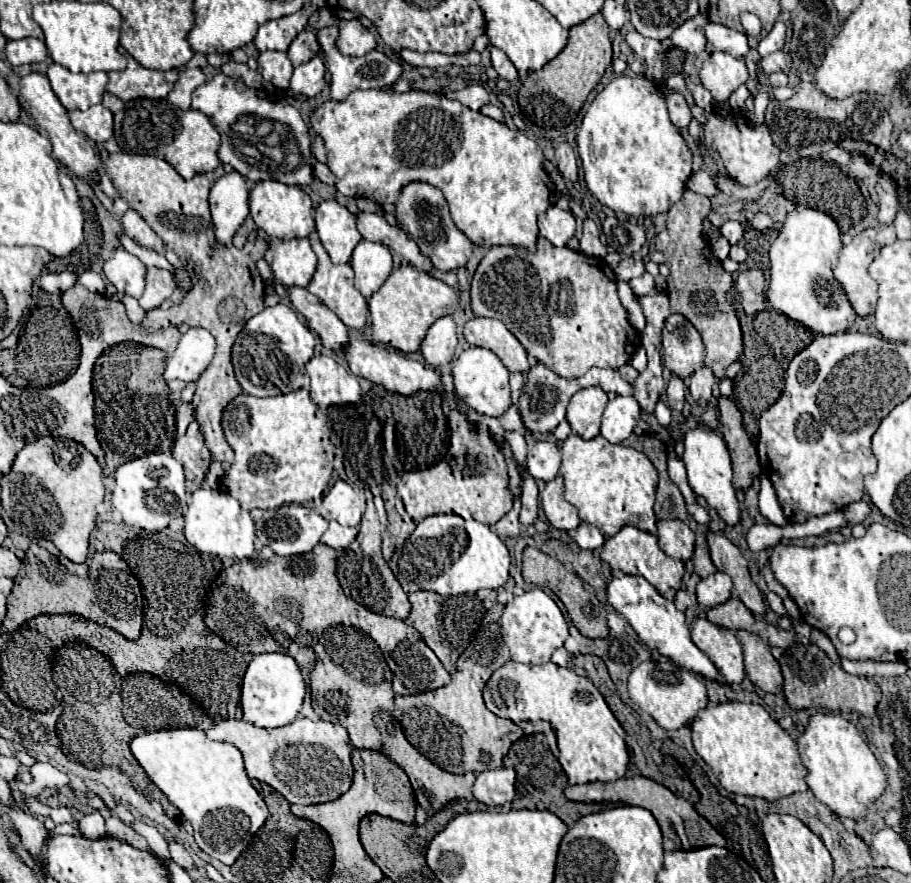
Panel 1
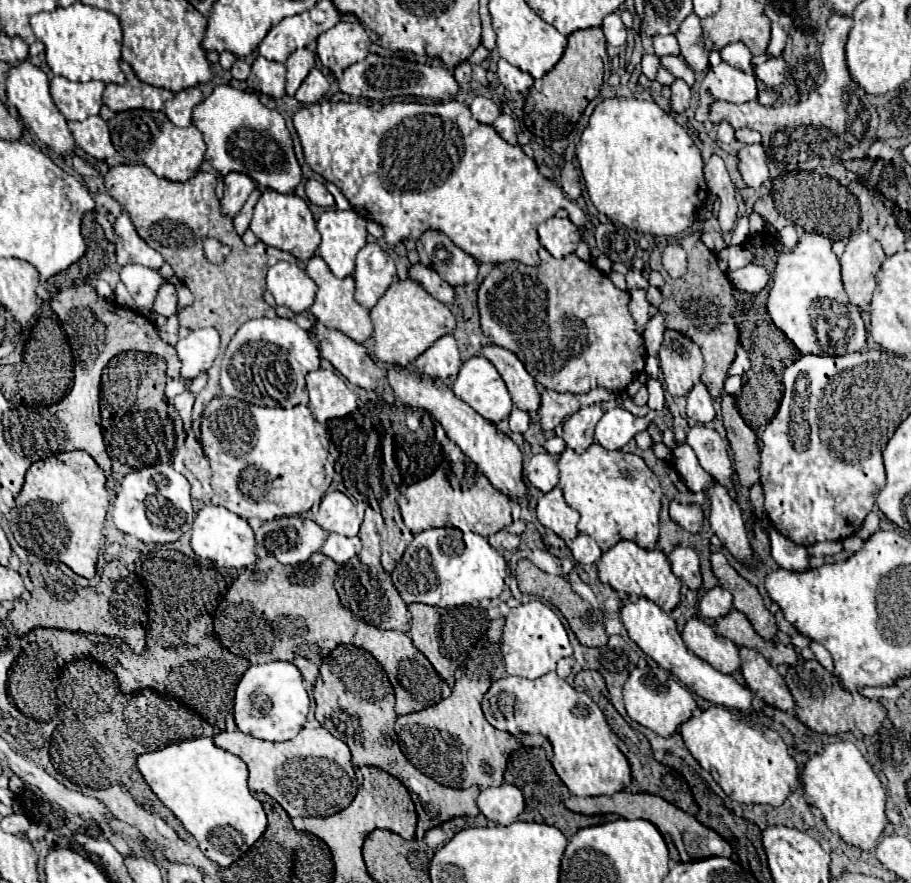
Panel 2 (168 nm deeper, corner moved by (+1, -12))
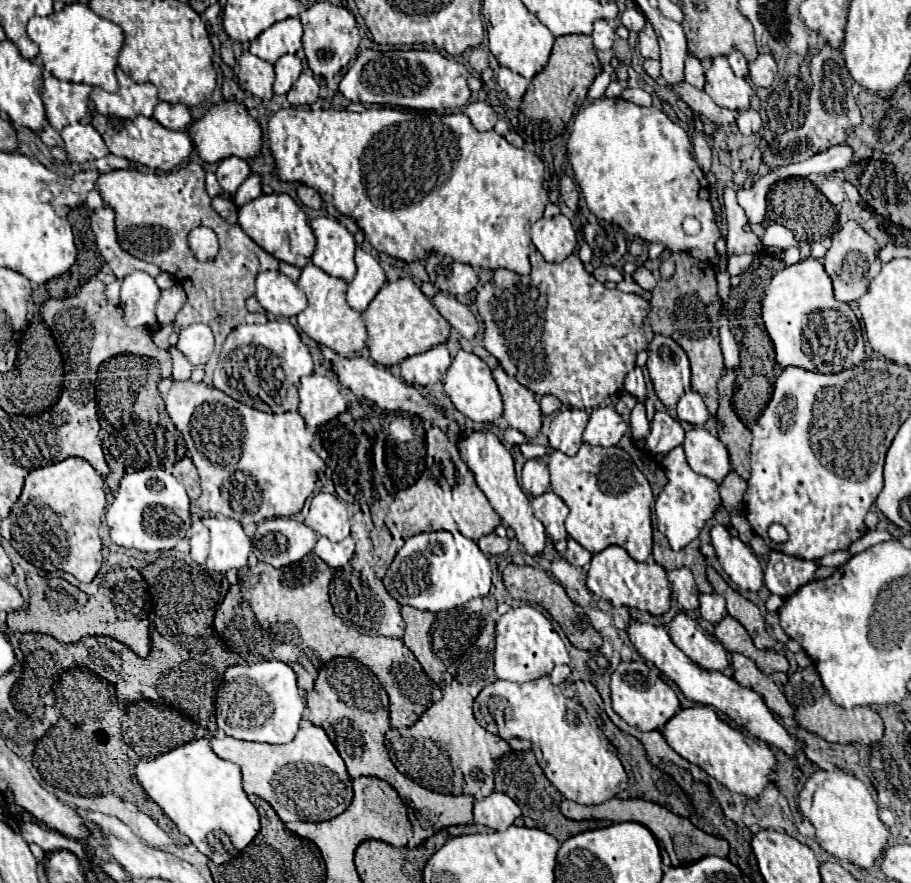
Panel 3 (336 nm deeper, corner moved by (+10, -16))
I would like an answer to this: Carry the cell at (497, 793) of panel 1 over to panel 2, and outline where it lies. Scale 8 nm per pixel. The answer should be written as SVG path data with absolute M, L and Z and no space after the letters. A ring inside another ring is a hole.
M502 784L486 788L478 796L480 812L496 824L512 824L524 812L524 798L516 786Z

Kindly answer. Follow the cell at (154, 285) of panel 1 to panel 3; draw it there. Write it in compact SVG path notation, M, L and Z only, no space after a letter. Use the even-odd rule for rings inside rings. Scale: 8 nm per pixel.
M175 284L169 290L163 290L161 298L157 302L157 320L159 320L159 324L163 324L163 326L171 324L175 314L183 306L183 300L185 300L185 292L183 292L181 286Z

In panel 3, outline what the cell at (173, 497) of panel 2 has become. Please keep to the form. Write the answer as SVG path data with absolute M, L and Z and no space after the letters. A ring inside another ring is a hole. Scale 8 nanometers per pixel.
M145 468L125 474L113 504L107 508L107 526L111 540L117 546L137 548L141 552L171 550L181 538L185 538L191 526L189 498L185 486L163 468Z

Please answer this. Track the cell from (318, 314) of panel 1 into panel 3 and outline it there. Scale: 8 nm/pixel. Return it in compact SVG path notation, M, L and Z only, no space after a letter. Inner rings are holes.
M335 354L333 358L333 372L337 374L339 382L343 388L349 388L355 396L363 396L371 402L375 402L379 408L383 410L399 410L399 412L409 412L409 414L417 414L421 418L427 418L427 420L433 420L435 426L447 430L447 436L449 438L457 438L459 434L459 424L455 420L449 420L443 410L437 410L435 404L431 404L417 388L413 386L407 386L403 380L395 378L389 368L385 366L377 366L373 364L371 360L367 358L361 358L361 356L353 356L353 358L347 358L347 356L341 356L341 354Z

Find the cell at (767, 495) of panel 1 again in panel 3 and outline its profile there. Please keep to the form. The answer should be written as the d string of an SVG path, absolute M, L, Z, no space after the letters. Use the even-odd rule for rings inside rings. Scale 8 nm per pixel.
M769 552L765 566L765 586L777 596L789 596L803 584L813 580L817 562L795 558L783 552Z

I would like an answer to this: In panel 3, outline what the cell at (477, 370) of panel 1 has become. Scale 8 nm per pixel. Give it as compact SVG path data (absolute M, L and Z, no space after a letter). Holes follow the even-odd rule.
M465 350L457 352L457 356L453 358L453 364L449 366L449 370L445 374L443 388L445 388L447 396L451 398L453 406L473 422L489 424L503 414L503 402L501 402L501 396L499 396L499 390L491 376L489 366L471 352L465 352Z

